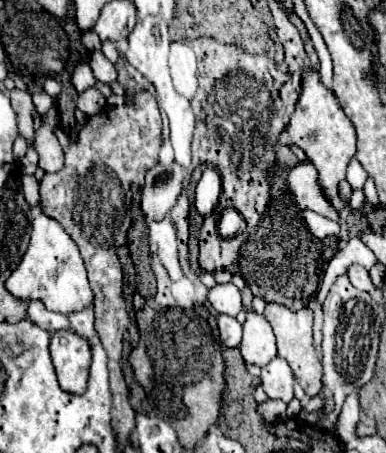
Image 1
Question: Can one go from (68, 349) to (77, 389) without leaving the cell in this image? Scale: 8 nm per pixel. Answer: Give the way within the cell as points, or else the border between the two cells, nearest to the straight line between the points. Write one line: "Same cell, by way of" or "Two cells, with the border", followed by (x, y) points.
Same cell, by way of (75, 369)

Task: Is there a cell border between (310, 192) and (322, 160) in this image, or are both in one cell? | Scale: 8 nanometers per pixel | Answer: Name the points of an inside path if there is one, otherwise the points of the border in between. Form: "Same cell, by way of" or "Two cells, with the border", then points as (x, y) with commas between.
Two cells, with the border (308, 163), (316, 168), (317, 184), (320, 185), (325, 200), (328, 200), (328, 203), (339, 214)

